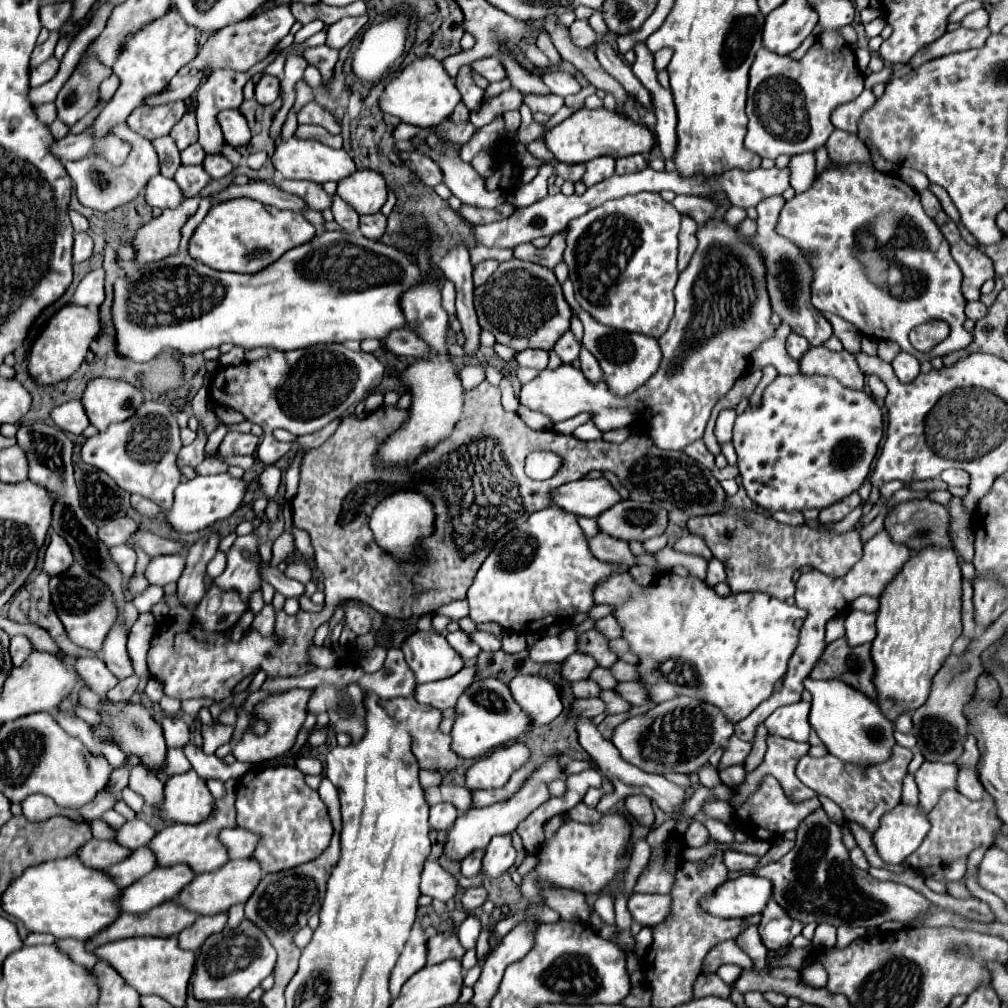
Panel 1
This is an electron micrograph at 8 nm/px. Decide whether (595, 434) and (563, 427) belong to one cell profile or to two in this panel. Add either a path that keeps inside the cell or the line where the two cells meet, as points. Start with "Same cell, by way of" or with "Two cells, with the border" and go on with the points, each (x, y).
Two cells, with the border (571, 435), (571, 433), (578, 426), (581, 426), (582, 424), (592, 421)

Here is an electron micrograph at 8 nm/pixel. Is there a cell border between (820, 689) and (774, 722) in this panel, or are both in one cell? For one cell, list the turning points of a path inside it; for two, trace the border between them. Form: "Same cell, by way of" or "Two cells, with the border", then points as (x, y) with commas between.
Two cells, with the border (811, 702), (811, 710), (809, 713), (809, 721), (811, 728)

